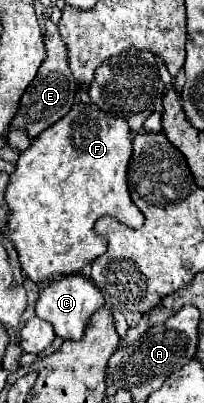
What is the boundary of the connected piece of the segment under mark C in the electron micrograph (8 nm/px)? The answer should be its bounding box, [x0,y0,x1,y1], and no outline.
[36,275,104,341]

